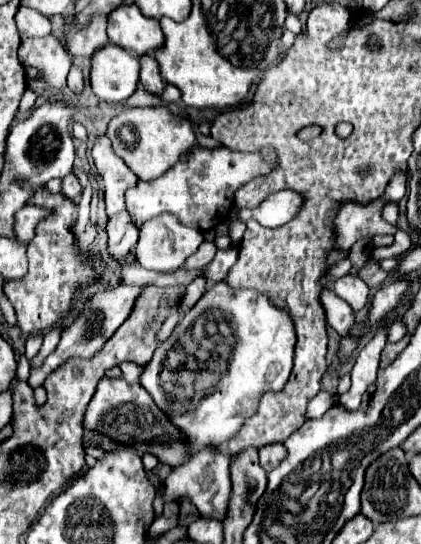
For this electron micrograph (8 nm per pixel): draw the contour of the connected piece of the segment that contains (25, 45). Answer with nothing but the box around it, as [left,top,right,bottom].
[20,34,70,92]

